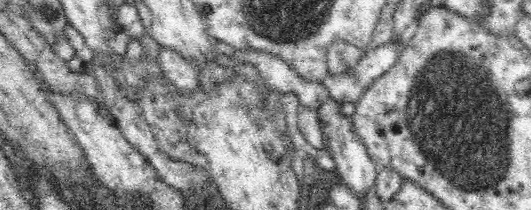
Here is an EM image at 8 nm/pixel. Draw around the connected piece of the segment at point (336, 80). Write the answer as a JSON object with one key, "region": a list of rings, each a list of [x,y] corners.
{"region":[[[394,44],[382,45],[369,50],[367,55],[348,71],[328,71],[322,84],[328,95],[340,103],[357,104],[370,86],[379,80],[397,62],[402,47]]]}

